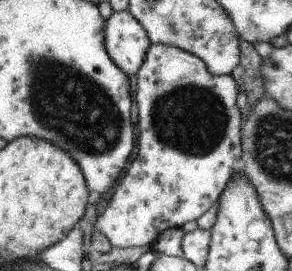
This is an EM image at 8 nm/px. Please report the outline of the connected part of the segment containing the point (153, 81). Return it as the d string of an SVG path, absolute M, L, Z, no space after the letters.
M151 44L143 66L136 74L136 104L139 130L136 158L124 178L116 182L108 206L98 216L96 232L104 234L114 248L145 247L154 244L164 230L198 220L217 205L242 160L242 115L236 102L238 85L232 75L214 75L198 56L176 46Z

